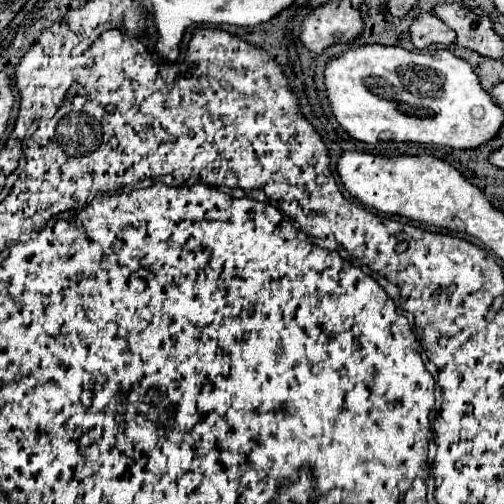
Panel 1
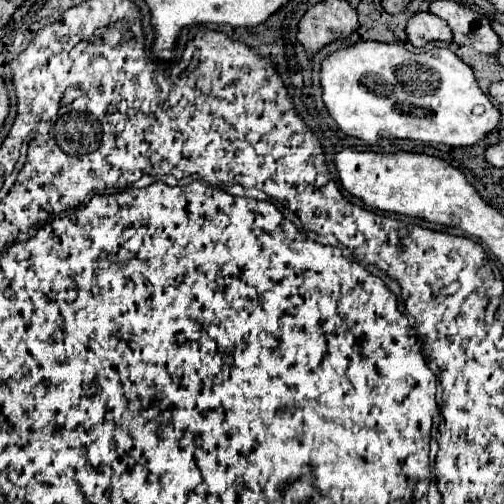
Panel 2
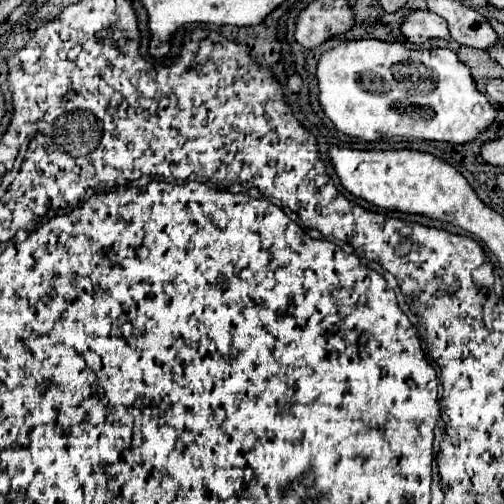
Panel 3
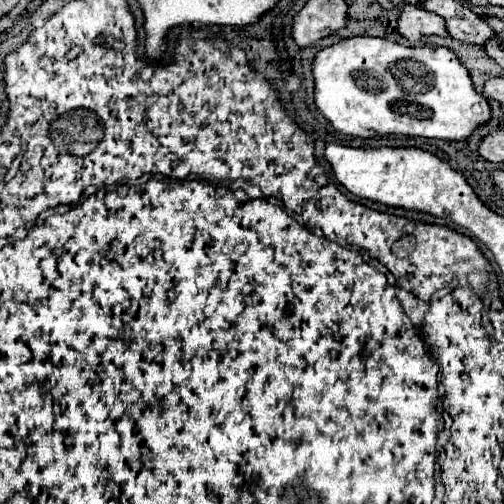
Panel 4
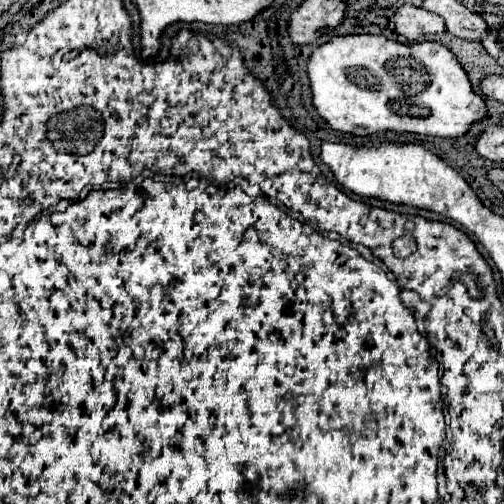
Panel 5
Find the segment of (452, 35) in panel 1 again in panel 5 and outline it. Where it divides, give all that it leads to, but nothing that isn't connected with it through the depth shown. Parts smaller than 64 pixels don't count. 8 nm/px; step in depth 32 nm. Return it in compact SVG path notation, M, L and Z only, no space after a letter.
M404 4L396 12L396 32L402 34L408 42L418 42L420 36L444 34L446 28L444 28L444 20L440 20L440 16L436 16L424 8Z

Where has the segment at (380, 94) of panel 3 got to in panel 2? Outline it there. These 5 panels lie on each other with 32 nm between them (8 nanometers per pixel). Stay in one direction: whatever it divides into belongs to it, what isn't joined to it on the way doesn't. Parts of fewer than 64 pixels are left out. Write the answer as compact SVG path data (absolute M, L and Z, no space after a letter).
M360 42L322 62L324 104L342 132L376 144L380 138L474 146L500 122L500 110L480 90L472 68L448 48L410 52L402 44Z

